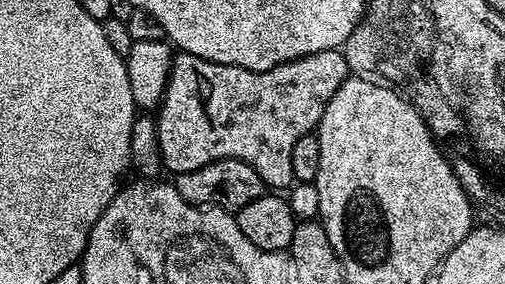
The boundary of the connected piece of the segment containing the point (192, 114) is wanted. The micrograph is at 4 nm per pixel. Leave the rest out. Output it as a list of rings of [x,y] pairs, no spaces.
[[[341,49],[312,52],[271,70],[249,70],[216,64],[200,56],[175,53],[170,63],[166,90],[156,110],[162,165],[166,170],[171,170],[171,175],[177,176],[204,168],[204,164],[212,164],[221,158],[235,158],[256,168],[267,187],[278,192],[285,191],[294,182],[292,147],[300,136],[311,133],[317,127],[324,116],[324,108],[328,108],[328,100],[332,100],[336,88],[346,82],[349,74],[350,69]]]

